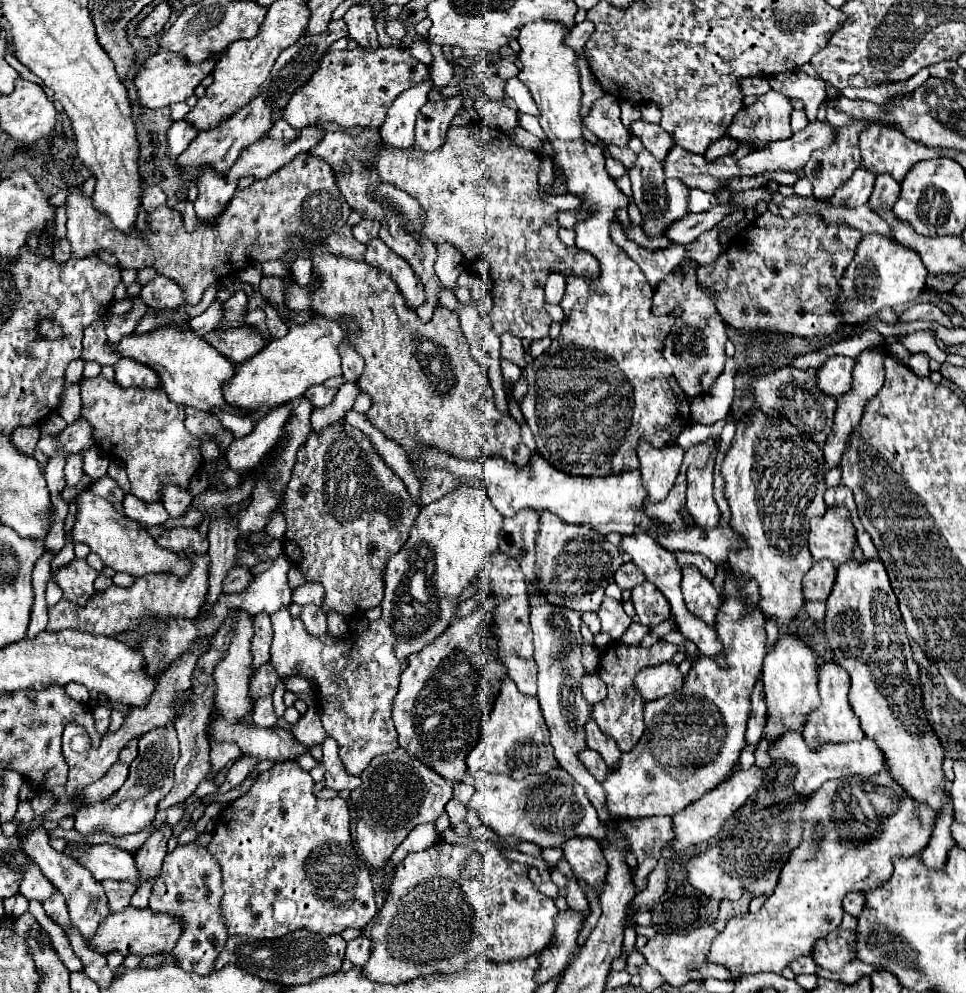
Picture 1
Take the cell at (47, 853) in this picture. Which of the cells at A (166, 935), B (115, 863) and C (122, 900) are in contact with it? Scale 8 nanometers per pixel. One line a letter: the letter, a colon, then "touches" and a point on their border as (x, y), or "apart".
A: touches (98, 926)
B: touches (83, 866)
C: touches (107, 897)

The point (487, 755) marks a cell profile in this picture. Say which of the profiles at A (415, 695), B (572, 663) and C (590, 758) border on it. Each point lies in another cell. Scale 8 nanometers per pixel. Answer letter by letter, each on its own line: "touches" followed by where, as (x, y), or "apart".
A: touches (481, 725)
B: touches (548, 730)
C: apart

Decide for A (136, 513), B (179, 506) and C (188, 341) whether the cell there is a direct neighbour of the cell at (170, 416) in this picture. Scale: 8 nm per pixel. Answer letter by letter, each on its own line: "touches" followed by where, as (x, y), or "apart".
A: touches (143, 499)
B: touches (171, 484)
C: touches (169, 397)

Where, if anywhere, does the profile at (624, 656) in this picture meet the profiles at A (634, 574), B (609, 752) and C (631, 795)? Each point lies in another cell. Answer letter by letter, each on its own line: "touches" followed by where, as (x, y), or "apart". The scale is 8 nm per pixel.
A: apart
B: touches (606, 733)
C: touches (642, 732)

